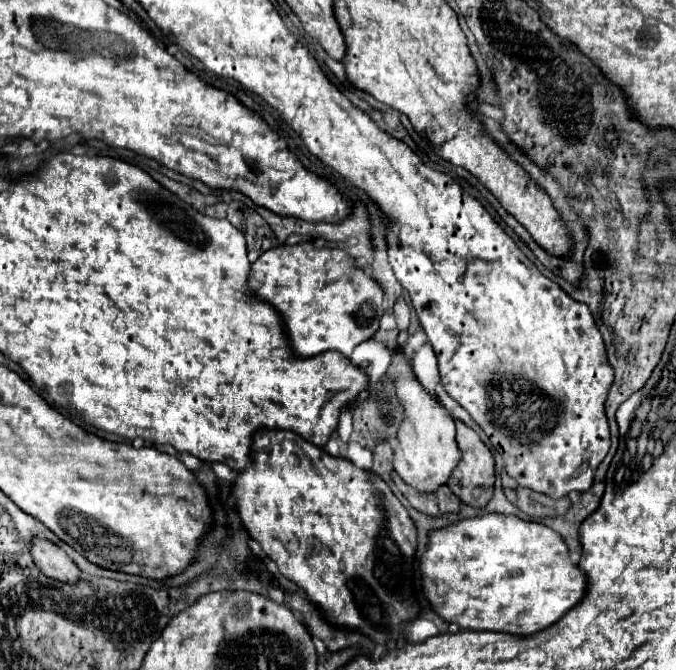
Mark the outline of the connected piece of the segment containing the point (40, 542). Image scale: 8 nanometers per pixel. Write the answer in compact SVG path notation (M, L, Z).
M33 537L31 541L31 555L35 565L53 579L59 581L67 581L67 583L75 583L79 579L79 567L69 559L69 555L57 547L55 543L41 539L41 537Z

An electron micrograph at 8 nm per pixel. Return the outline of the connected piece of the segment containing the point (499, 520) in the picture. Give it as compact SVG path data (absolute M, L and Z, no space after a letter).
M483 513L443 529L433 529L419 561L419 571L423 595L433 611L447 623L457 623L461 629L469 631L533 635L559 621L585 593L585 575L569 559L569 549L559 533L543 523L503 513Z

